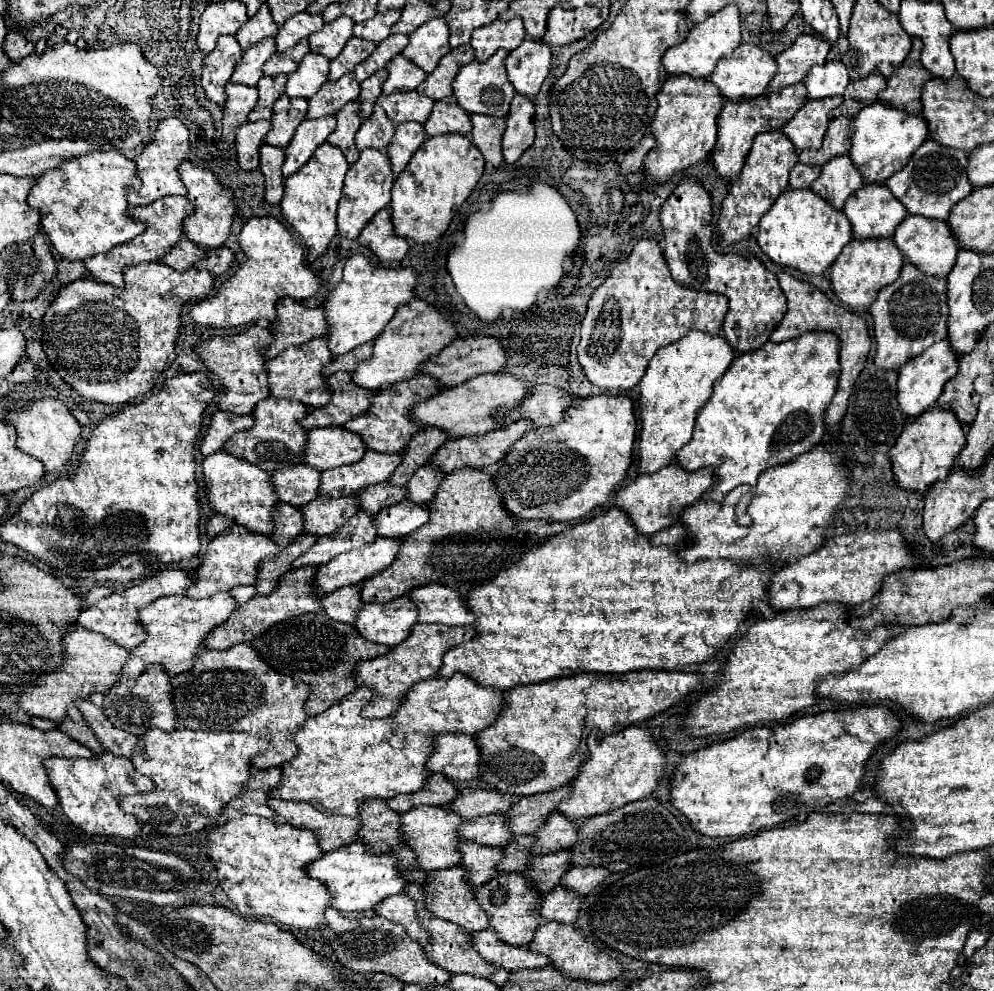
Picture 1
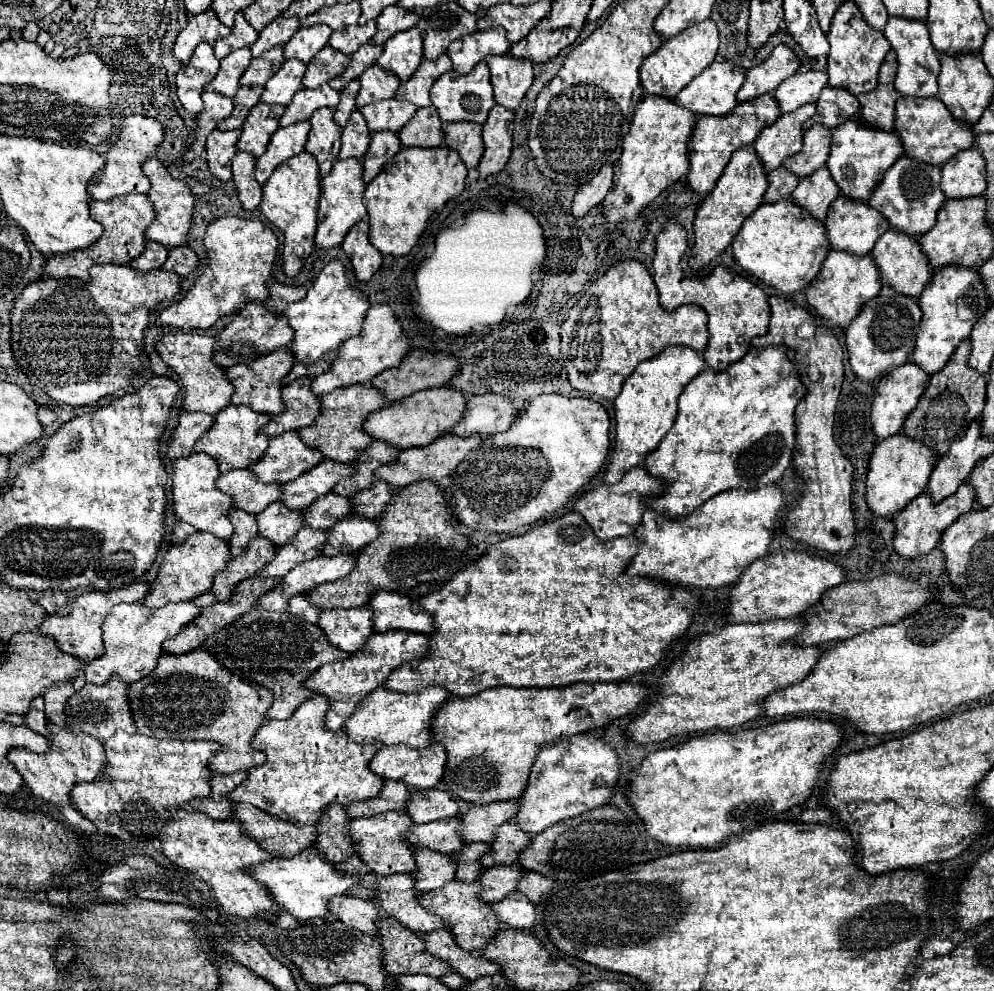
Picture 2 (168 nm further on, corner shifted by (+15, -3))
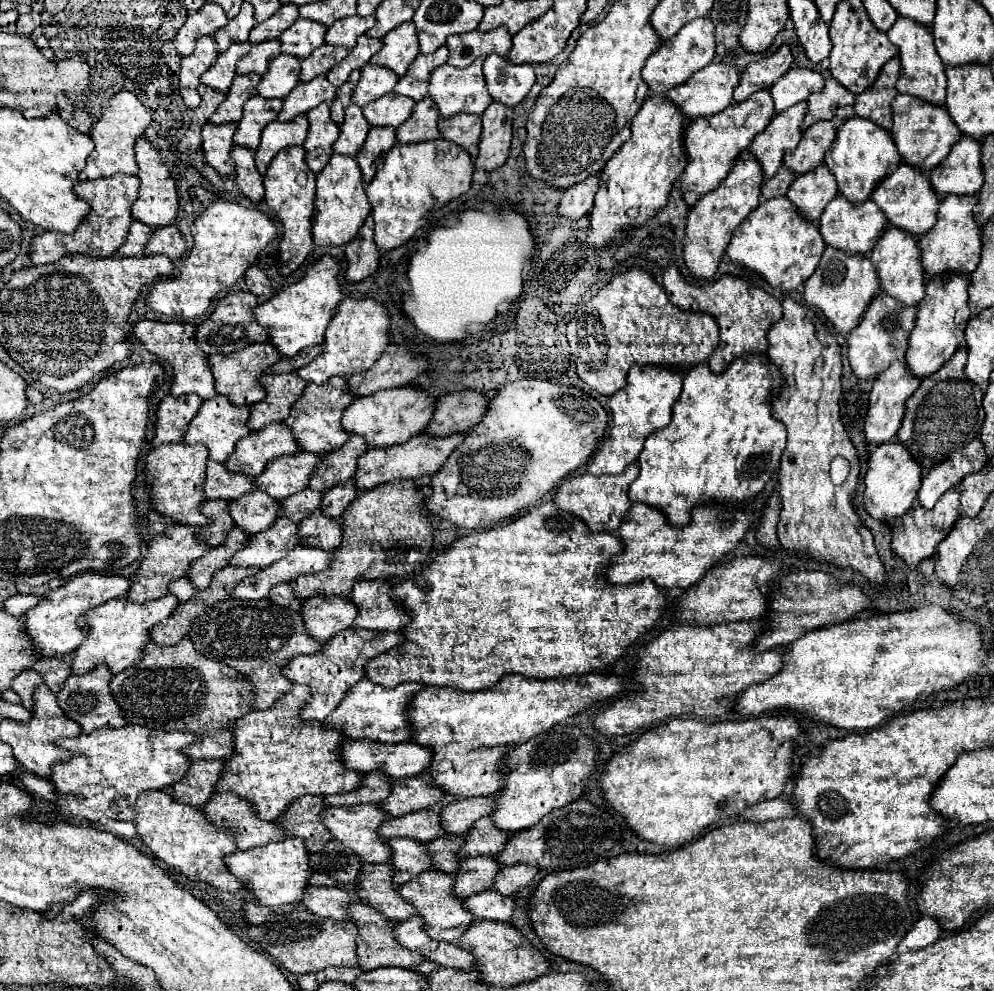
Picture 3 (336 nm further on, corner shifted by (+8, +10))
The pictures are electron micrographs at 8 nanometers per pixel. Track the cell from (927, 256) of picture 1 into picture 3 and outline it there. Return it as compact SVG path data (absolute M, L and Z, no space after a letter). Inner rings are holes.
M887 228L883 232L883 236L879 238L879 242L875 244L875 248L871 250L869 258L871 258L873 268L877 270L879 284L885 294L889 294L899 304L905 304L905 306L917 306L923 300L925 276L923 276L923 268L921 268L919 246L917 246L917 240L913 240L913 236L907 236L907 232L903 232L899 228Z

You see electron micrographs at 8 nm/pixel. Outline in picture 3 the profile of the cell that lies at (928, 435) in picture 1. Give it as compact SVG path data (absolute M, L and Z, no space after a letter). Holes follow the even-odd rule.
M901 442L895 444L881 444L869 454L867 472L865 472L865 492L863 492L863 506L869 516L879 522L891 522L907 514L917 498L921 486L921 466L911 458L907 448Z

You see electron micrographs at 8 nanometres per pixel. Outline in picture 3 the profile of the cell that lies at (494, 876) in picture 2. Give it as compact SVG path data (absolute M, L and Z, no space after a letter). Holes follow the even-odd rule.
M477 856L477 858L461 860L459 870L455 872L453 894L463 900L477 892L487 890L493 884L499 868L501 864L497 864L493 856Z

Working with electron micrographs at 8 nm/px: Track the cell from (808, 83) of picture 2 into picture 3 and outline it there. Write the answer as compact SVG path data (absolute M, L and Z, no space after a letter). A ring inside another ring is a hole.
M807 68L789 70L779 80L775 80L775 84L769 88L775 102L775 112L783 112L797 102L807 100L813 92L823 90L823 84L825 80L819 72Z

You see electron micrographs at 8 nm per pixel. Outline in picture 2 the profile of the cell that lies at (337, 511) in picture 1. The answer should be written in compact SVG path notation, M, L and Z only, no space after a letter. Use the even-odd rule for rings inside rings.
M280 501L268 505L262 513L256 515L256 519L260 535L276 545L286 545L302 527L306 527L304 511L292 511Z

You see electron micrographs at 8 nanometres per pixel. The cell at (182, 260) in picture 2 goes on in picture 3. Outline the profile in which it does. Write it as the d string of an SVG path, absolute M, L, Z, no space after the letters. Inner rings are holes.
M163 226L153 230L149 244L145 244L147 254L165 254L171 260L179 260L185 248L185 240L175 226Z

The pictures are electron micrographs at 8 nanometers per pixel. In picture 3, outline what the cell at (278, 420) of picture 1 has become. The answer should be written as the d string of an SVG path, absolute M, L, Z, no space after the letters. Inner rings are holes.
M215 396L211 400L203 400L197 416L191 420L183 442L185 444L205 444L209 458L215 462L225 462L227 456L233 454L237 440L241 440L243 436L249 436L251 430L247 428L247 418L249 418L249 406L235 406L229 402L227 396Z

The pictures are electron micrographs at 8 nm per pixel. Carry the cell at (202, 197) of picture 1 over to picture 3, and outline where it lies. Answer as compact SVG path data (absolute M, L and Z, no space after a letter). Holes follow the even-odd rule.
M139 138L135 142L135 160L139 166L139 196L133 204L133 218L153 226L153 228L161 228L161 226L169 226L175 222L177 216L177 188L175 188L175 180L169 176L169 170L165 168L165 164L159 158L159 152L145 140Z

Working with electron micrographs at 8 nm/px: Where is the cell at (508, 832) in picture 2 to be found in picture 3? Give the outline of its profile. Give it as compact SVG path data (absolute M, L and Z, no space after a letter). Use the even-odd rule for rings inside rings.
M483 816L469 828L469 832L465 836L465 846L459 848L459 858L461 858L461 854L467 858L483 856L483 854L495 856L501 852L507 838L509 838L509 834L495 828L491 816Z

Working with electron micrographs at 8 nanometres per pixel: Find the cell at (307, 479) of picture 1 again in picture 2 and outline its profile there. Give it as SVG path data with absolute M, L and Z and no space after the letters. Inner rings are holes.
M234 469L226 475L220 475L216 487L228 493L238 509L248 513L260 513L282 497L280 483L262 483L250 469Z

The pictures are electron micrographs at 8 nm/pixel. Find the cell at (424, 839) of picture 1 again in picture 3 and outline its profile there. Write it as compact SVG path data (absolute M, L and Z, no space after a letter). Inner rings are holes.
M357 804L357 806L345 806L345 808L327 808L321 812L321 820L325 828L333 834L335 840L339 840L343 846L351 848L359 860L371 862L371 864L383 864L391 860L391 850L385 844L385 840L379 836L379 826L385 822L385 814L377 804Z

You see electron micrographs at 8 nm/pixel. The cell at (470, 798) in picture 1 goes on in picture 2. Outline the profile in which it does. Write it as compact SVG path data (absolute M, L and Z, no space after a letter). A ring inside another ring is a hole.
M442 789L414 791L406 809L414 823L432 823L446 817L458 817L462 813L458 799L450 797L450 793Z

